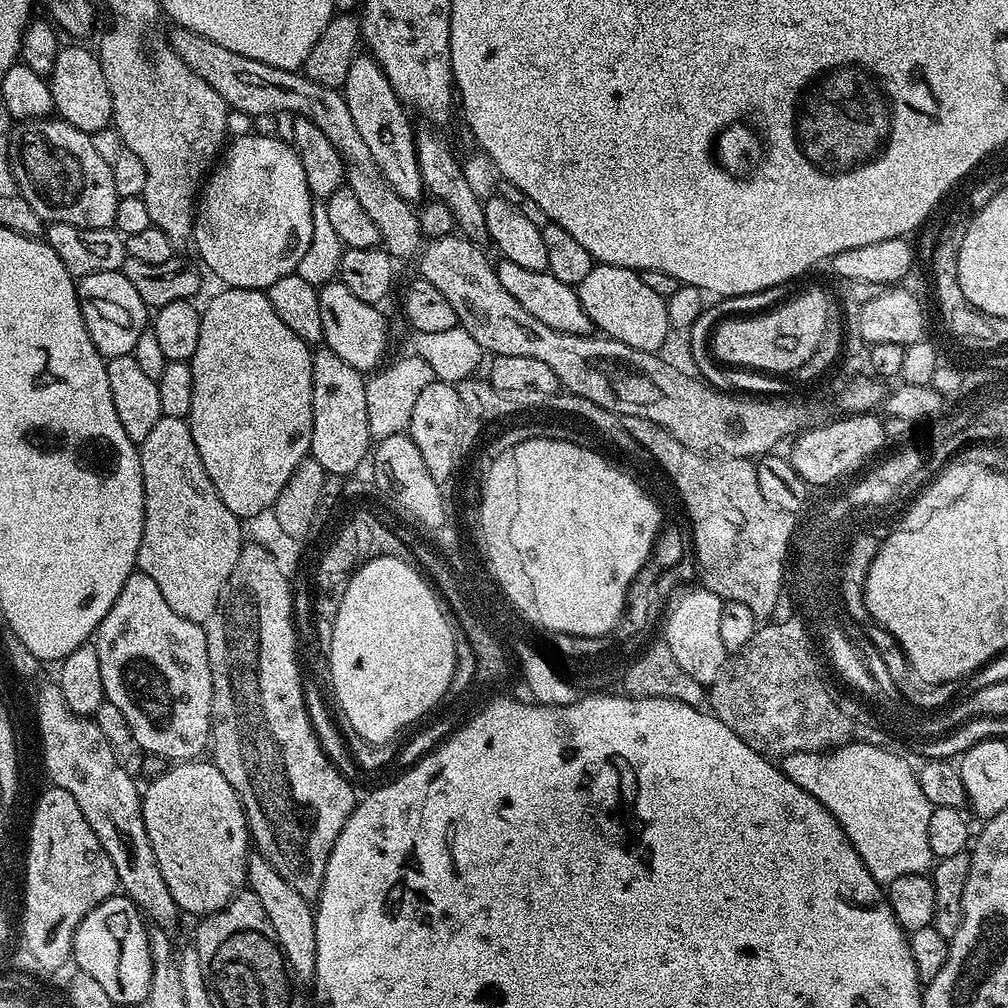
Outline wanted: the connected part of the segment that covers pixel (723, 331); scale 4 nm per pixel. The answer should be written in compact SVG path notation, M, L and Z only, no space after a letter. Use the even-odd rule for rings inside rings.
M820 288L794 296L759 314L720 320L710 336L712 356L725 365L740 369L767 374L795 373L796 368L810 359L814 350L818 350L818 342L822 342L822 334L826 330L830 305L827 294Z

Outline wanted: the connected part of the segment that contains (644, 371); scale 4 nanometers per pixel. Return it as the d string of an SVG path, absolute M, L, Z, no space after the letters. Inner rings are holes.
M460 234L433 237L426 243L428 244L420 254L419 275L441 290L454 310L457 325L464 328L466 334L474 338L474 342L478 342L481 350L492 356L515 354L517 358L538 358L538 362L543 362L546 366L550 366L550 370L554 370L560 388L565 393L589 399L590 402L619 418L626 416L646 418L662 426L662 430L674 434L674 438L678 438L682 446L692 448L695 452L719 454L721 457L761 458L769 455L779 440L787 441L833 415L832 408L828 404L803 404L800 400L792 400L793 398L745 398L740 394L720 391L695 375L687 376L682 369L667 364L662 358L663 355L634 350L634 346L610 340L603 334L575 336L569 332L554 330L546 326L546 322L538 322L538 318L528 313L510 295L510 290L506 290L506 286L498 282L493 261L488 261L488 256L479 243L472 243Z

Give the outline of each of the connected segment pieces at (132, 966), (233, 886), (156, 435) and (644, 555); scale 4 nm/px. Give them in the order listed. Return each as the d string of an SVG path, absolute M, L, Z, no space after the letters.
M114 895L86 914L72 939L71 957L79 971L101 983L113 1005L143 1005L147 1001L153 974L148 926L140 909L127 896Z
M204 758L173 763L149 784L142 792L144 821L162 878L181 913L211 916L229 904L246 880L250 833L242 802L216 765Z
M161 415L160 420L154 422L154 430L139 441L138 447L144 487L144 529L140 552L136 555L139 571L154 578L158 590L162 590L162 598L166 598L174 614L182 614L182 618L190 618L190 622L205 625L215 614L220 595L224 593L234 566L238 566L240 552L245 546L246 537L240 533L241 517L226 510L226 502L218 498L218 490L214 490L206 466L202 466L202 458L198 458L187 419Z
M534 437L534 439L533 439L533 440L527 440L527 441L526 441L526 442L522 442L522 443L521 443L521 444L520 444L520 445L518 445L518 447L517 447L517 448L513 448L513 450L512 450L512 451L511 451L511 452L510 452L510 464L511 464L511 467L512 467L512 468L513 468L513 469L514 469L514 468L515 468L515 467L516 467L516 517L514 517L514 518L513 518L513 520L512 520L512 525L510 525L510 526L509 526L509 528L508 528L508 525L507 525L507 528L506 528L506 540L507 540L507 536L508 536L508 540L509 540L509 542L510 542L510 543L512 543L512 548L513 548L513 550L514 550L514 551L516 551L516 552L517 552L517 554L518 554L518 555L520 555L520 562L521 562L521 564L522 564L522 565L523 565L523 566L524 566L524 572L525 572L525 574L526 574L526 575L528 575L528 584L529 584L529 586L530 586L530 587L532 587L532 597L531 597L531 596L530 596L530 600L531 600L531 603L532 603L532 604L533 604L533 605L534 605L534 611L535 611L535 612L536 612L536 613L537 613L537 614L539 614L539 616L544 616L544 623L543 623L543 624L542 624L542 628L543 628L543 626L545 626L545 625L546 625L546 624L552 624L552 627L550 627L550 629L549 629L549 631L548 631L548 632L549 632L549 633L552 633L552 634L555 634L555 633L560 633L560 634L562 634L562 635L568 635L568 636L603 636L603 637L607 637L607 636L608 636L608 635L609 635L609 633L611 633L611 632L612 632L612 631L613 631L613 629L615 629L615 628L616 628L616 627L617 627L617 624L618 624L618 623L619 623L619 621L620 621L620 617L621 617L621 616L622 616L622 614L623 614L623 612L624 612L624 607L625 607L625 600L626 600L626 598L627 598L627 594L628 594L628 587L630 587L630 586L631 586L631 582L632 582L632 579L634 579L634 577L635 577L635 576L636 576L636 575L637 575L637 574L638 574L638 572L639 572L639 571L640 571L640 570L642 570L642 568L643 568L643 566L644 566L644 564L645 564L645 563L647 563L647 561L648 561L648 558L649 558L649 556L650 556L650 555L651 555L651 553L652 553L652 548L653 548L653 546L655 546L655 542L656 542L656 537L657 537L657 536L658 536L658 535L659 535L659 533L660 533L660 532L661 532L661 529L662 529L662 521L661 521L661 522L660 522L660 508L659 508L659 506L658 506L658 505L656 505L656 504L655 504L655 502L654 502L654 501L652 501L652 500L651 500L651 498L650 498L650 497L648 497L648 496L647 496L647 494L646 494L646 493L644 493L644 492L643 492L643 490L642 490L642 489L640 489L640 488L639 488L639 486L638 486L638 485L636 485L636 484L635 484L635 482L634 482L634 481L632 481L632 480L631 480L631 478L630 478L630 477L628 477L628 476L627 476L627 474L626 474L626 473L624 473L624 472L623 472L623 470L622 470L622 469L620 469L620 468L615 468L615 466L614 466L614 465L612 465L612 464L611 464L611 462L610 462L610 461L608 461L608 460L603 460L603 458L602 458L602 457L604 457L604 456L603 456L603 455L601 455L601 453L600 453L600 452L599 452L599 451L592 451L592 450L590 450L590 449L586 449L586 448L583 448L583 447L582 447L582 446L578 446L578 445L575 445L575 444L574 444L574 442L566 442L566 441L558 441L558 440L551 440L551 439L550 439L550 438L544 438L544 437Z

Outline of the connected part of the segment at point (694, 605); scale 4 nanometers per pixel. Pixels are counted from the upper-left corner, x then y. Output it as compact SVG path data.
M695 587L684 588L681 592L673 594L669 604L667 601L666 611L662 616L662 625L664 624L662 639L666 642L666 646L670 646L670 654L674 654L678 666L682 666L682 670L686 670L686 674L690 674L690 678L694 678L694 682L710 686L719 678L730 660L730 653L726 650L726 646L722 646L722 614L725 601L721 600L718 594L711 592L709 588Z

